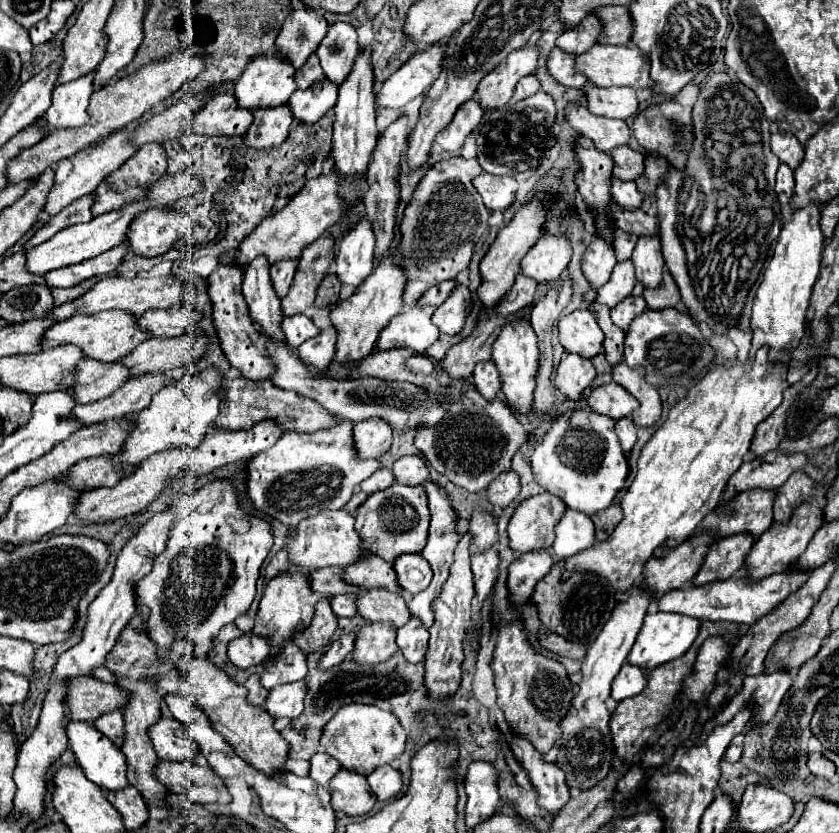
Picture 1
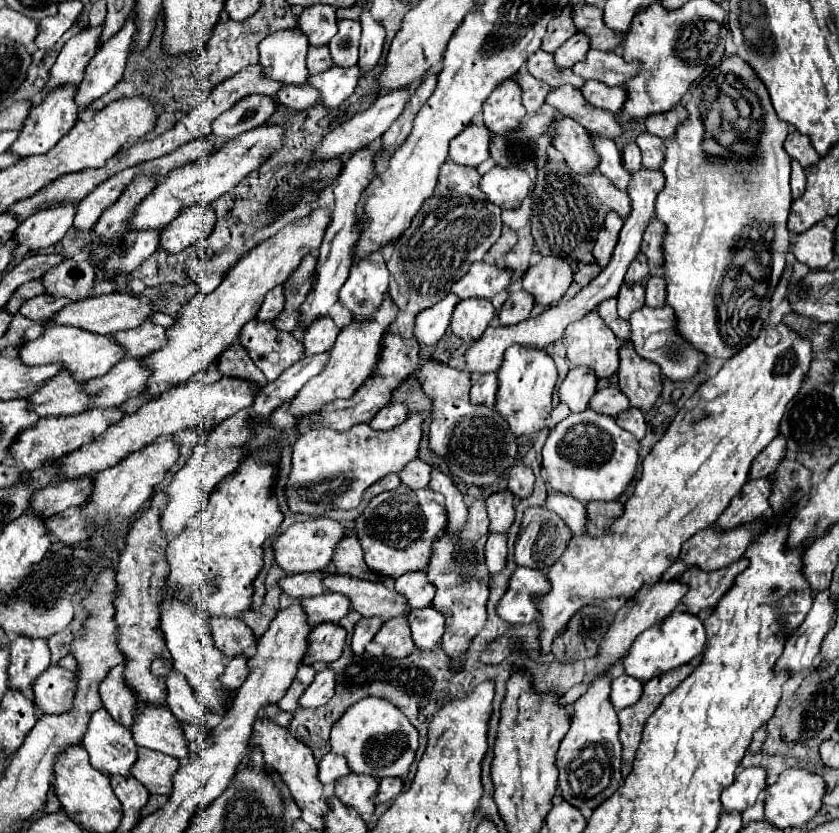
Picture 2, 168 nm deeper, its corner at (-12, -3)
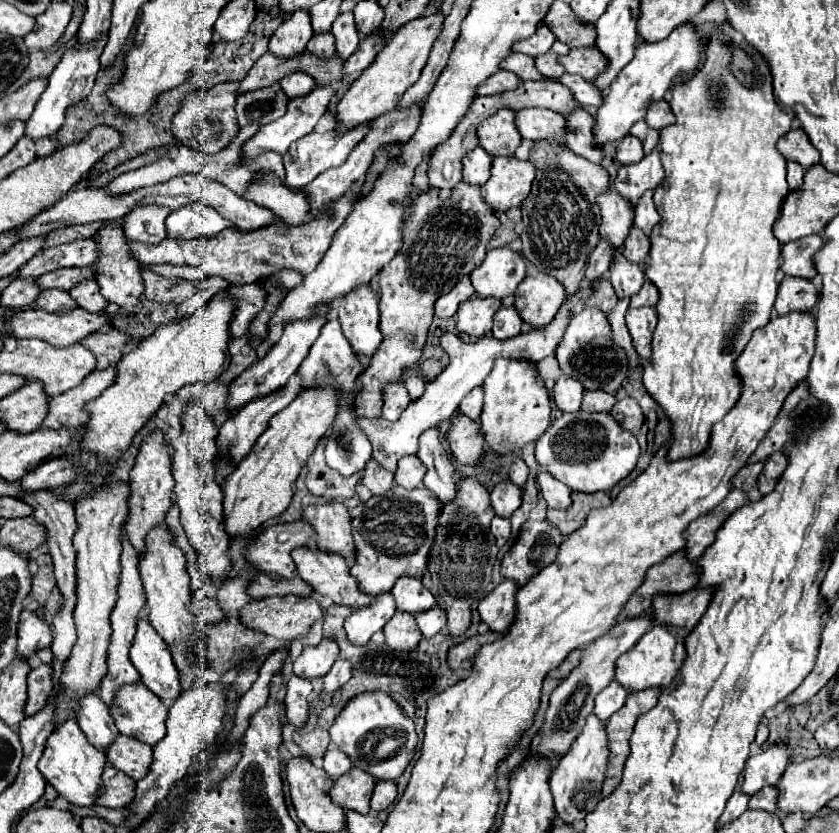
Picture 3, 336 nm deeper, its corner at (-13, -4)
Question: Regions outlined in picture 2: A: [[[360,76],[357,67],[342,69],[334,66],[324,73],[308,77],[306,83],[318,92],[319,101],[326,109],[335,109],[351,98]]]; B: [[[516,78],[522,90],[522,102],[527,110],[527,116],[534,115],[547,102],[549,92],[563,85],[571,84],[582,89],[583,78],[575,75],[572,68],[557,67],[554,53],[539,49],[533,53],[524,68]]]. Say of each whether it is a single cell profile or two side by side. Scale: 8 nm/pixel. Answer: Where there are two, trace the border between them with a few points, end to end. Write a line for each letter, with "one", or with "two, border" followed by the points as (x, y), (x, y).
A: one
B: two, border (524, 70), (542, 80), (552, 89)

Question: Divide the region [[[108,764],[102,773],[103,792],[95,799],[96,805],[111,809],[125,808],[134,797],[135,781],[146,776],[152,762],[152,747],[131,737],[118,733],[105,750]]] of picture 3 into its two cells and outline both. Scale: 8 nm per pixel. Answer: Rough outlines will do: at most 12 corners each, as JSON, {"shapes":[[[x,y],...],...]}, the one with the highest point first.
{"shapes":[[[118,733],[105,750],[108,764],[138,781],[152,747]],[[107,764],[96,805],[125,808],[135,780]]]}

